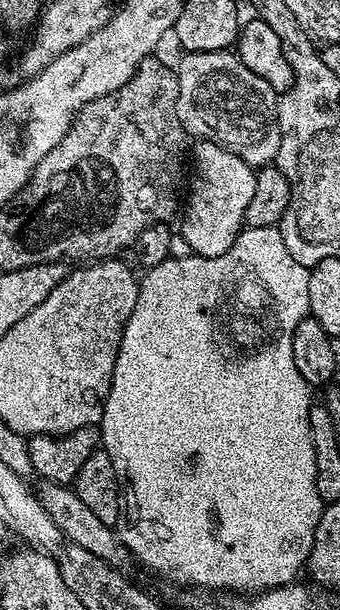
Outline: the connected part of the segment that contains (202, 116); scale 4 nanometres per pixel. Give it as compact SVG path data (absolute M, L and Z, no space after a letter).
M190 51L183 56L180 67L175 68L178 77L178 117L189 136L200 135L201 140L211 141L230 149L242 161L254 169L269 166L275 160L280 144L278 125L278 93L242 65L239 55L226 51Z

